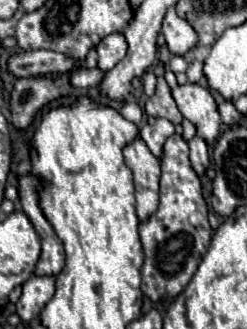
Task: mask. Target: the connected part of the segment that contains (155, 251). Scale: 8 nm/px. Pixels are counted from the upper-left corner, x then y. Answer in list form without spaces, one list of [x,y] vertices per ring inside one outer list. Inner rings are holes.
[[[174,133],[162,145],[162,177],[160,177],[160,205],[140,223],[140,239],[144,247],[142,291],[152,301],[172,299],[180,295],[192,279],[206,247],[210,247],[212,229],[208,223],[208,205],[202,197],[202,183],[188,161],[188,143]]]

